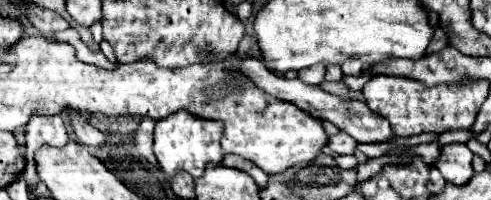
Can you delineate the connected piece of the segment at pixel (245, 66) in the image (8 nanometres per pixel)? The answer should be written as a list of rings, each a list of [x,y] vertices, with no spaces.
[[[234,55],[234,57],[230,57],[230,59],[222,61],[222,63],[226,63],[230,69],[238,69],[244,77],[252,79],[262,91],[266,91],[266,93],[270,93],[270,95],[274,95],[274,97],[278,97],[282,101],[294,103],[296,107],[300,107],[302,111],[310,113],[316,119],[326,119],[326,121],[334,123],[338,129],[342,129],[350,137],[354,137],[358,143],[384,143],[384,141],[388,141],[388,139],[394,137],[388,121],[384,117],[376,115],[376,113],[372,113],[368,109],[368,105],[362,103],[362,101],[358,101],[358,99],[344,99],[344,97],[338,97],[338,95],[330,95],[330,93],[322,91],[316,85],[302,83],[300,79],[278,77],[272,71],[264,69],[264,65],[258,59],[250,59],[250,57],[248,59],[240,59],[238,55]]]

